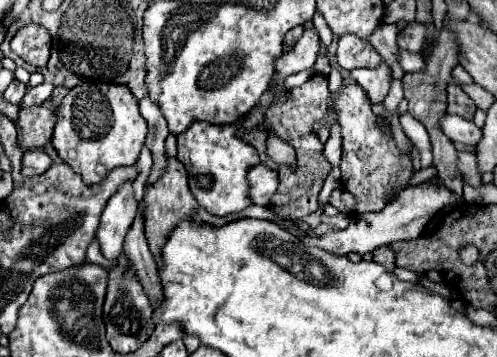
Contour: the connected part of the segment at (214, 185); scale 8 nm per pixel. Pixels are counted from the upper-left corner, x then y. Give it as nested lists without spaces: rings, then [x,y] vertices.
[[[254,112],[254,114],[248,114],[244,120],[228,126],[194,122],[186,132],[178,134],[178,160],[184,164],[188,172],[188,182],[194,198],[210,214],[228,216],[252,204],[248,198],[246,174],[248,174],[248,168],[254,168],[256,164],[260,164],[260,158],[250,144],[242,142],[240,138],[236,140],[236,130],[242,126],[254,128],[262,120],[264,116],[260,112]]]

